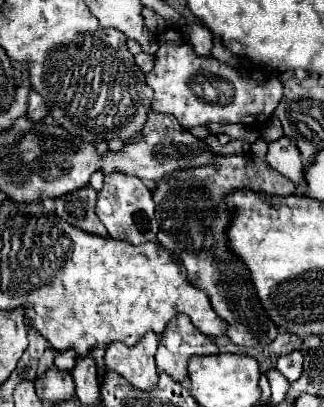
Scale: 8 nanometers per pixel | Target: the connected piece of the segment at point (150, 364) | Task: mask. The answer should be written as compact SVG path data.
M147 332L143 340L131 348L121 342L113 342L105 350L105 366L107 370L115 370L127 378L135 388L153 390L159 382L159 372L155 366L157 346L159 338L153 332Z

